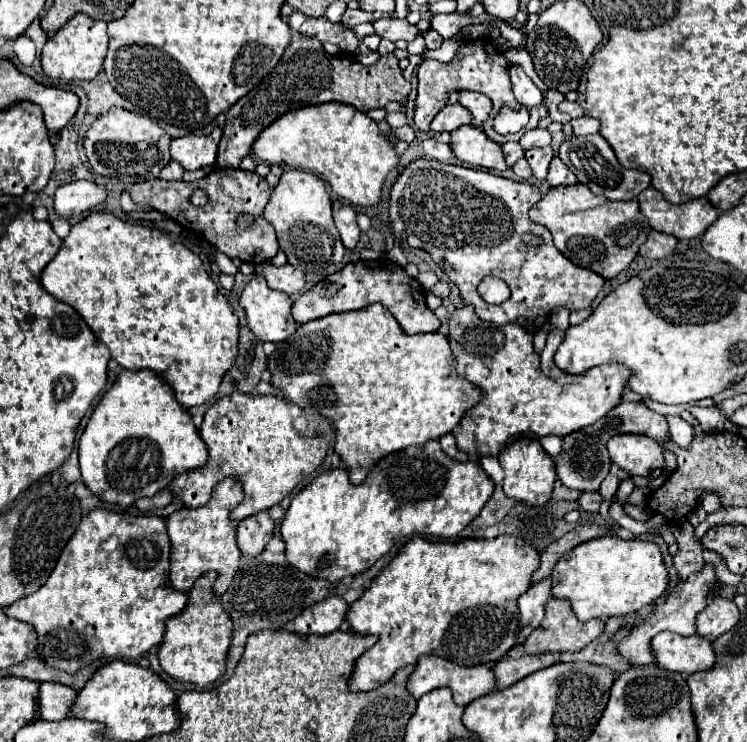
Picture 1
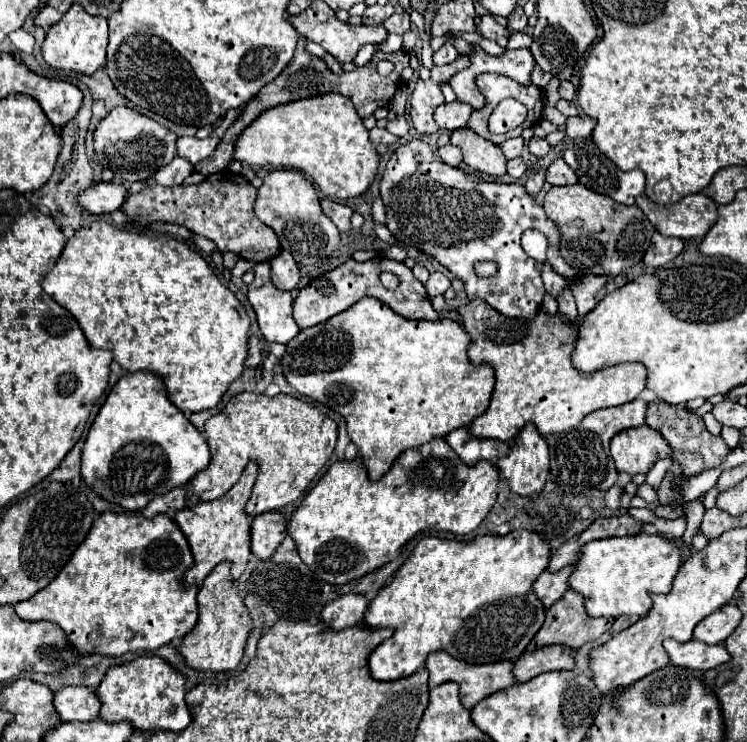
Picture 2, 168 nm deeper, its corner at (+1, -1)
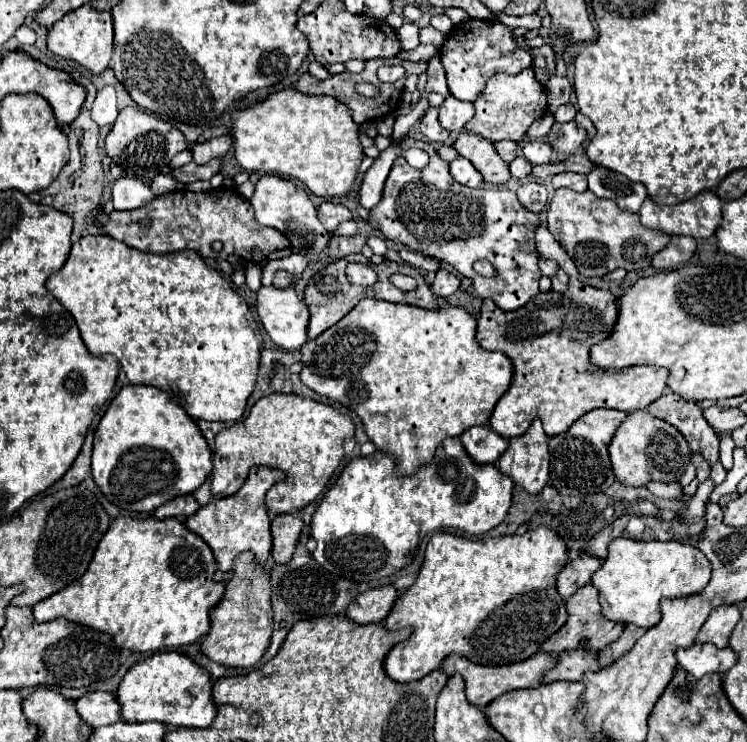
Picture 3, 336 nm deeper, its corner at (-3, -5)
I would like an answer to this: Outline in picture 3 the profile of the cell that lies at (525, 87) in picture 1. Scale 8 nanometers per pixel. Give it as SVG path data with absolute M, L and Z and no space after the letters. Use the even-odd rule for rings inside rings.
M469 19L467 23L455 25L447 33L447 41L441 47L441 61L447 73L447 85L453 97L461 101L475 101L477 95L485 89L485 83L491 75L497 73L509 73L517 75L523 69L529 69L533 63L533 57L523 47L517 47L511 37L511 27L503 23L489 23L479 19Z

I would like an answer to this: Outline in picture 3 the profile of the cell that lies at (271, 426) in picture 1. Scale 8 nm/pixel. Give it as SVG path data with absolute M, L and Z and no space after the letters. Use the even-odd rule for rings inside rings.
M283 393L261 397L259 401L255 401L251 413L243 421L215 435L215 469L211 493L229 497L243 485L253 465L267 465L285 471L285 479L281 479L267 491L267 511L271 515L297 513L325 489L327 481L345 455L343 443L345 439L351 439L353 433L353 421L325 403Z

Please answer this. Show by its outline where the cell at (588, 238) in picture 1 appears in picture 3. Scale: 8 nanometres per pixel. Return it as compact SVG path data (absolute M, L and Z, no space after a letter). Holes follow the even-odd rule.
M557 189L555 197L549 203L547 221L549 221L547 227L553 233L553 237L567 251L567 255L573 259L575 267L579 269L579 273L585 275L585 277L603 277L603 275L607 275L607 273L611 273L615 269L625 269L625 271L645 269L645 267L651 265L651 257L669 243L669 235L667 233L643 227L637 213L621 211L617 207L617 203L611 203L607 199L599 199L591 191L577 193L573 189Z

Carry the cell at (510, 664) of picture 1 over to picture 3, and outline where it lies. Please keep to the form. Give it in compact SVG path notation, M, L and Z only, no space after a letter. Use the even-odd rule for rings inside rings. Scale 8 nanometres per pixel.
M583 649L563 651L557 657L557 665L543 675L543 683L581 681L585 671L597 671L597 669L599 669L599 663L597 663L595 651L583 651Z

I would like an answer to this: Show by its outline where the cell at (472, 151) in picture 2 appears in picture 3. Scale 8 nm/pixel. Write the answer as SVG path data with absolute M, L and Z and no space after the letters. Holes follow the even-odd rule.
M461 131L457 141L453 143L453 147L459 151L459 155L467 157L473 167L483 175L483 179L487 183L493 185L503 185L511 179L509 175L509 163L505 163L491 141L487 141L485 137L477 137L473 133Z

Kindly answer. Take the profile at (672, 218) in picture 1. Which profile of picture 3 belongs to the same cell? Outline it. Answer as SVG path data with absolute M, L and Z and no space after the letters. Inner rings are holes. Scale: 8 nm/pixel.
M703 191L697 197L673 205L673 207L661 207L653 203L651 199L645 199L645 203L639 209L641 223L649 229L661 229L667 231L669 235L689 235L693 239L709 239L715 233L715 227L721 223L721 201L713 191Z

